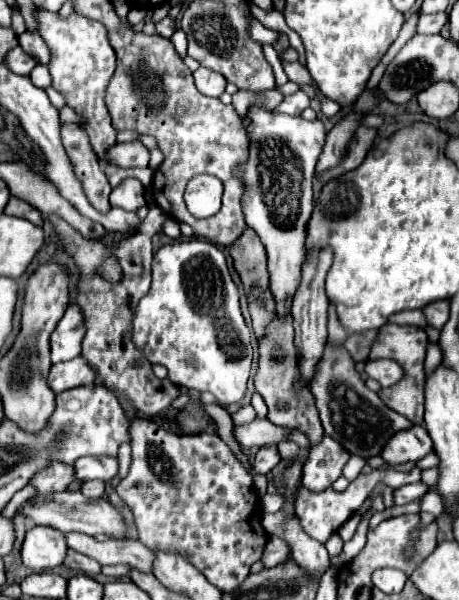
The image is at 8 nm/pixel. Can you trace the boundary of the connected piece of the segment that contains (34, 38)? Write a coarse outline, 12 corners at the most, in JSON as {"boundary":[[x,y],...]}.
{"boundary":[[39,33],[19,35],[19,45],[39,65],[49,65],[51,51]]}

